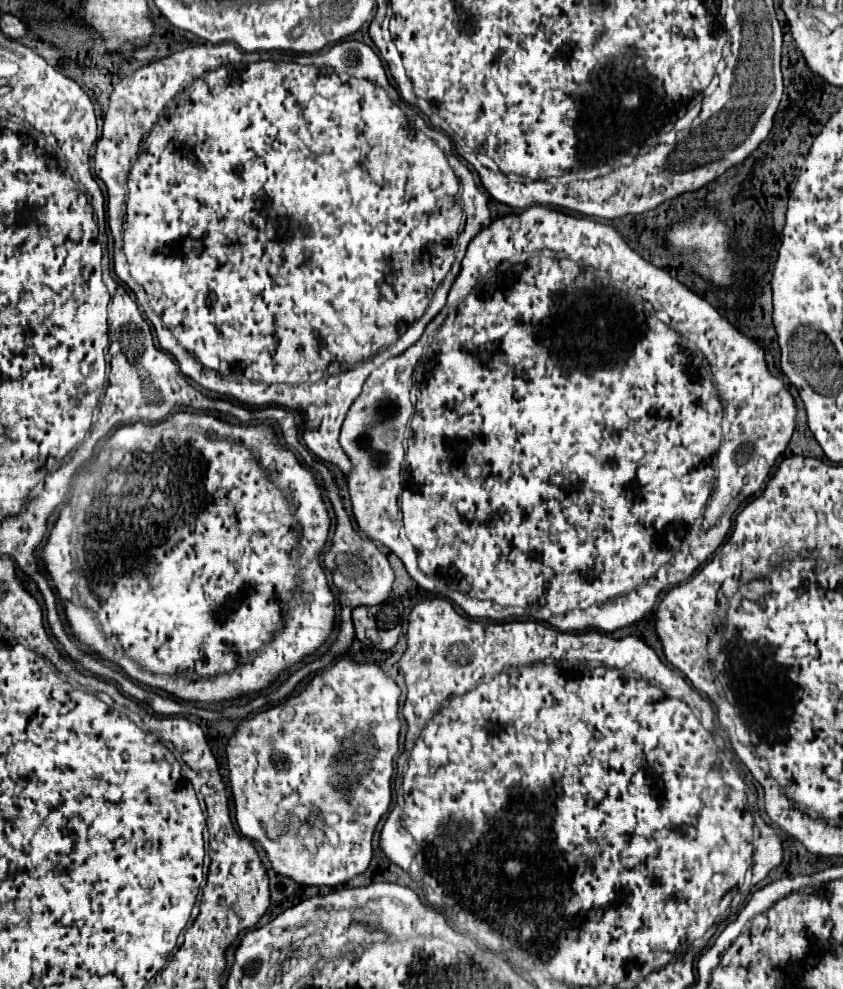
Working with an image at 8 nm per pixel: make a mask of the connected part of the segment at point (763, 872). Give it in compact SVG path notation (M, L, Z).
M756 817L756 845L754 845L754 865L752 865L752 885L756 885L768 875L770 869L782 863L782 843L776 831Z

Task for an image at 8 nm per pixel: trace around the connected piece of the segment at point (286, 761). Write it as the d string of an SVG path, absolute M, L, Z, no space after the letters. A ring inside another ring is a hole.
M344 655L336 659L328 669L316 673L308 685L296 693L290 695L284 703L266 709L262 713L256 713L250 719L242 719L236 727L236 731L228 737L226 745L226 759L228 759L228 779L232 789L232 799L236 807L236 823L240 827L240 833L256 843L266 851L268 861L272 863L272 869L284 877L290 877L292 881L300 885L314 885L314 887L334 887L350 881L356 875L362 875L370 861L372 861L372 837L376 831L376 825L382 816L388 812L392 801L392 776L394 774L394 755L399 751L400 723L398 723L398 697L401 690L396 681L374 661L356 661L352 655ZM314 813L314 819L319 816L323 820L323 828L318 828L318 822L314 820L314 828L296 828L307 822L306 815Z

